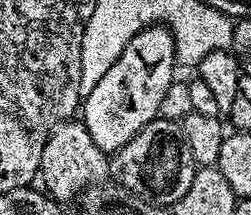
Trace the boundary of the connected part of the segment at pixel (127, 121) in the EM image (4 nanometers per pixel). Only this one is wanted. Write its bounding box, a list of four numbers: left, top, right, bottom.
[82,23,178,155]

